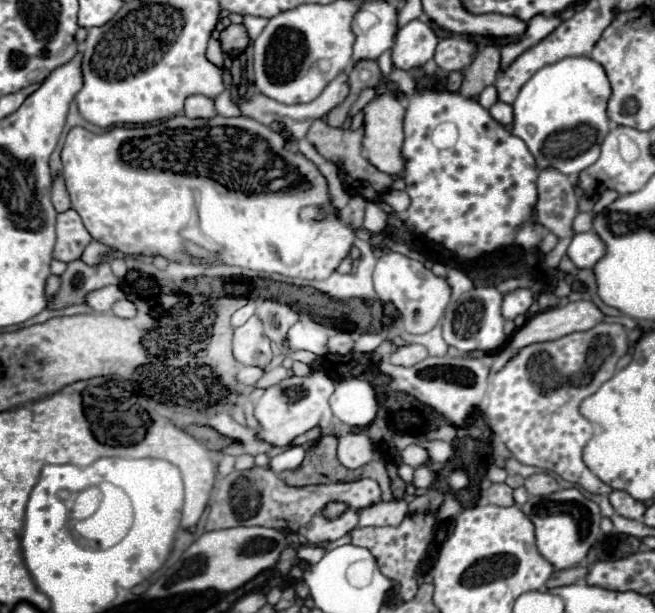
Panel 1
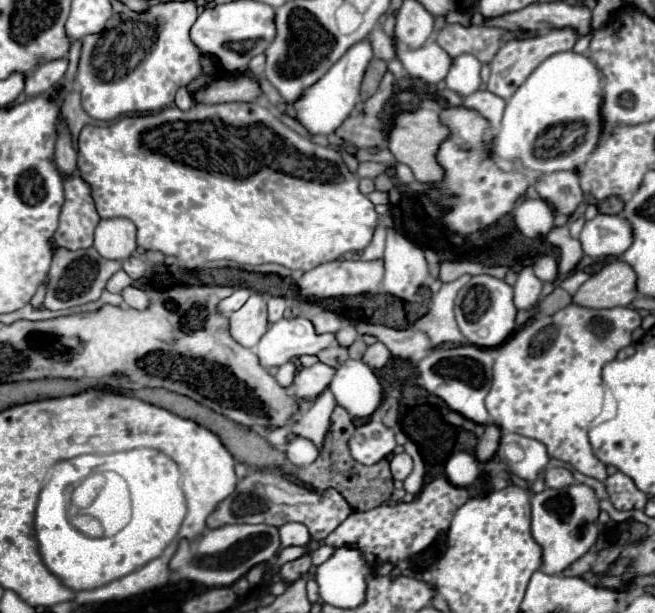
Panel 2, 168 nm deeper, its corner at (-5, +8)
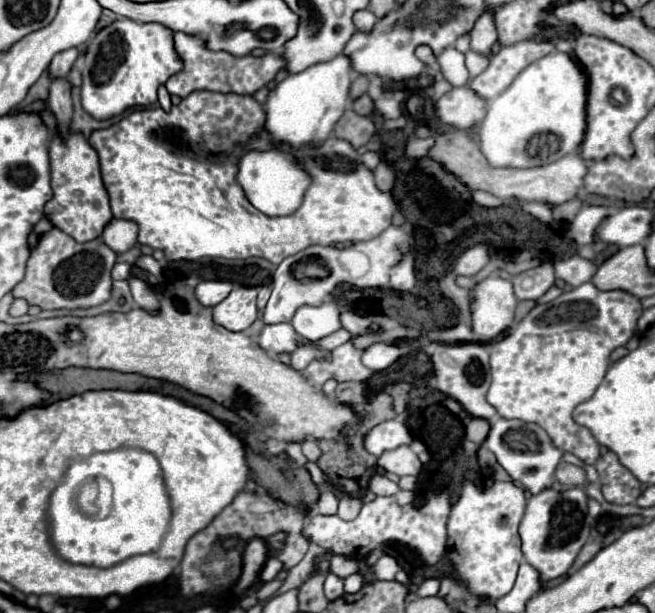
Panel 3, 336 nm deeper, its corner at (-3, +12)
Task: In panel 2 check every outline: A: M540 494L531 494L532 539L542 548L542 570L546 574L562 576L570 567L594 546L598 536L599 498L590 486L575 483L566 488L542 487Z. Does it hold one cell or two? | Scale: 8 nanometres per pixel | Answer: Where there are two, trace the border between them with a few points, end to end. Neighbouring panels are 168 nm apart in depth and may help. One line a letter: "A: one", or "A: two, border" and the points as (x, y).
A: one

